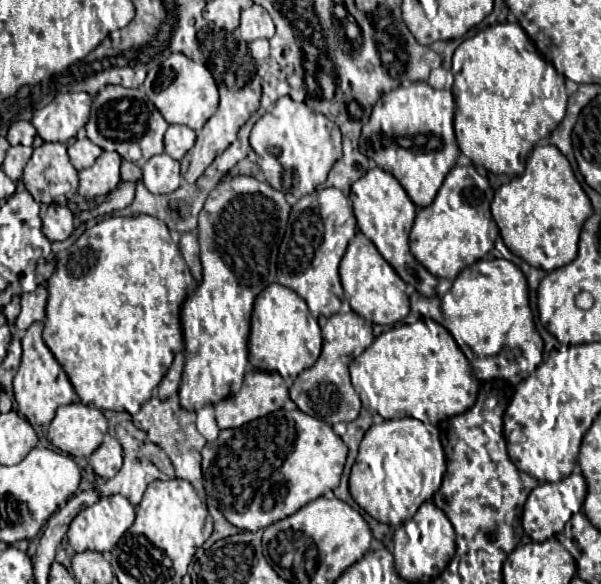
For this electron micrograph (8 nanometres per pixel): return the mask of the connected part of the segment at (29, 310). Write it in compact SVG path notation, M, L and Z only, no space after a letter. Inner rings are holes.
M38 286L34 292L30 294L22 294L20 296L20 304L22 310L16 318L16 330L24 332L30 324L44 320L46 316L46 302L48 302L48 292L44 286Z

